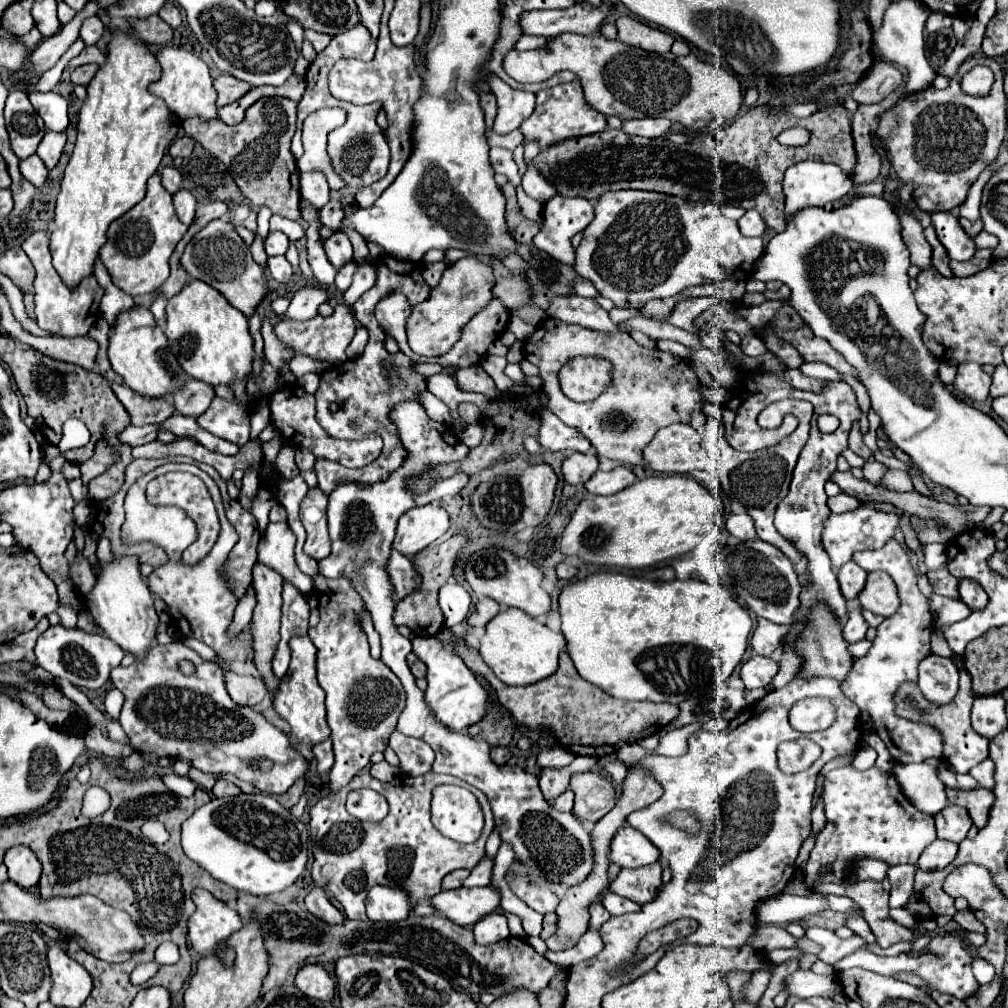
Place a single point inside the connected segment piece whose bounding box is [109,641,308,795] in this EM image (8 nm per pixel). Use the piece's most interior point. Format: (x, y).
(191, 717)

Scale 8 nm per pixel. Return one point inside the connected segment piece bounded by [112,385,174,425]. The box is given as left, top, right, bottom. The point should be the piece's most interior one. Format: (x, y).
(142, 410)

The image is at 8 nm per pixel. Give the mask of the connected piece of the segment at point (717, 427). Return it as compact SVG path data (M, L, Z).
M782 399L782 401L776 401L772 405L768 405L762 413L760 413L760 421L762 427L766 429L774 429L782 423L782 419L786 415L794 415L798 419L798 427L792 431L790 437L786 437L780 445L776 447L770 447L766 451L758 451L758 453L738 453L736 449L732 449L728 445L728 441L724 439L724 429L722 429L722 421L720 419L714 419L714 417L708 417L706 419L706 425L710 431L716 433L718 439L718 445L720 445L720 483L722 483L722 489L726 491L726 495L730 499L736 499L740 505L744 505L746 513L754 519L754 525L756 525L756 533L762 541L766 543L772 543L776 545L784 555L788 555L794 563L794 569L796 573L804 579L806 577L806 561L804 557L788 543L784 541L784 537L780 537L780 533L774 529L774 511L776 511L776 505L780 503L782 497L788 495L788 485L790 485L790 479L792 479L792 469L798 461L798 455L800 455L800 449L804 447L806 439L808 439L808 431L810 431L810 417L812 417L812 405L806 403L806 401L798 401L798 399Z

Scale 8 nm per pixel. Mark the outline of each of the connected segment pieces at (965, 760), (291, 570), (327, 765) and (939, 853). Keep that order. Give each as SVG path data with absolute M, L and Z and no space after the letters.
M960 669L960 689L954 697L954 701L946 707L934 707L930 705L930 709L926 709L924 715L924 723L936 725L936 729L940 729L940 733L944 735L944 759L958 771L958 773L968 773L970 767L974 767L976 763L988 759L988 739L976 735L976 731L970 725L970 709L972 709L972 681L968 677L966 669Z
M270 523L258 545L258 561L278 571L288 583L292 583L300 593L312 593L312 579L300 571L296 565L296 535L286 523Z
M326 739L320 745L314 745L314 757L318 763L318 773L328 773L328 769L332 769L334 765L334 753L332 753L332 739Z
M936 839L932 845L928 845L928 849L924 849L924 853L918 859L918 867L924 871L940 871L944 867L948 867L954 857L956 857L958 845L950 843L950 841L940 841Z

